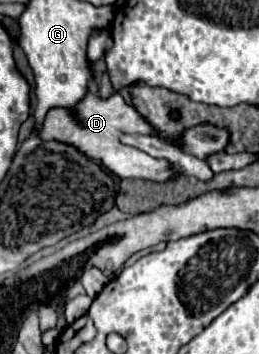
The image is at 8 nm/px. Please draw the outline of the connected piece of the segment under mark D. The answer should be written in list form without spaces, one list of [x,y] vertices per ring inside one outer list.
[[[88,93],[78,105],[76,105],[76,113],[68,113],[68,109],[52,109],[46,115],[44,125],[38,129],[38,135],[44,141],[56,139],[68,145],[76,145],[82,153],[86,153],[90,159],[102,163],[102,167],[106,167],[110,173],[118,175],[118,177],[126,177],[126,179],[148,179],[148,181],[156,181],[156,183],[164,183],[168,179],[176,179],[180,175],[180,169],[170,163],[168,159],[156,159],[146,155],[144,151],[124,145],[120,141],[120,135],[154,135],[160,137],[160,133],[146,123],[146,119],[142,119],[142,115],[138,115],[136,107],[128,105],[120,93],[116,93],[116,99],[100,99],[96,93]]]

